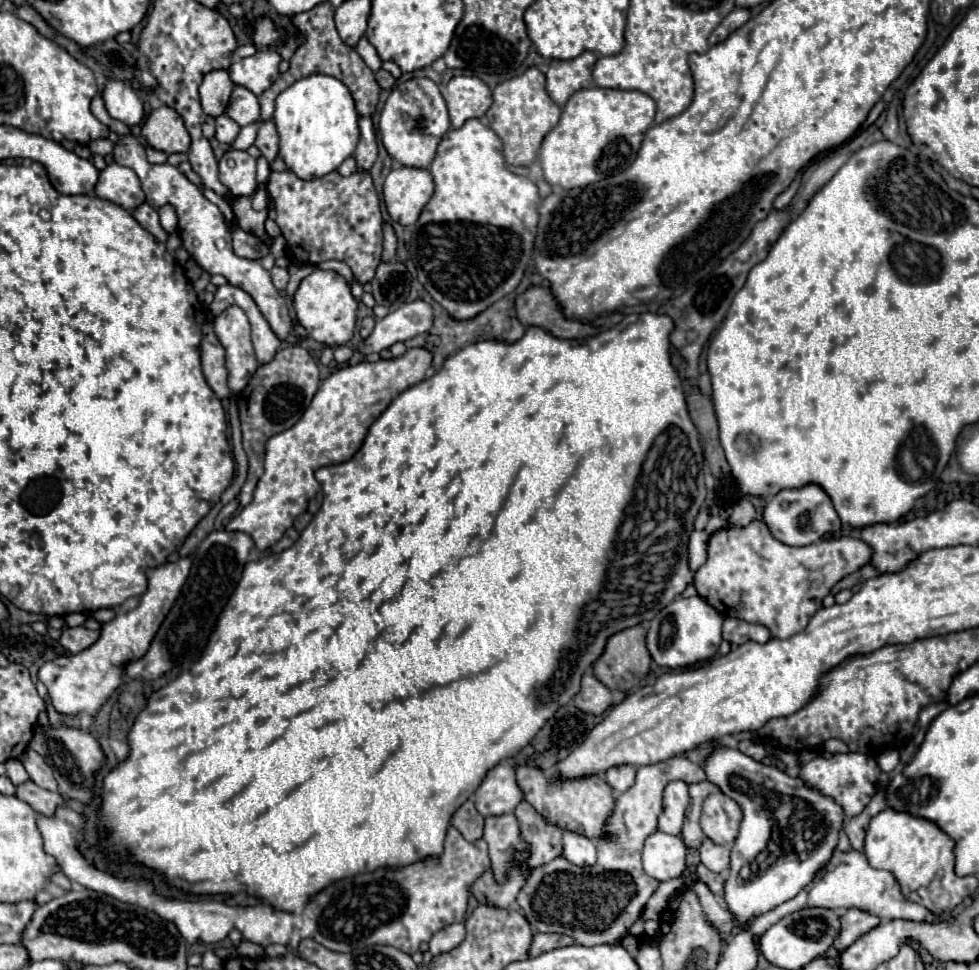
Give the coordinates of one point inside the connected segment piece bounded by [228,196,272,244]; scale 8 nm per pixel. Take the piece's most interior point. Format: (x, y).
(250, 220)

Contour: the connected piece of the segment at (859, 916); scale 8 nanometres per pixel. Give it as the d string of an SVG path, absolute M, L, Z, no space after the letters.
M848 908L842 916L840 916L840 934L834 940L834 948L838 950L838 954L842 954L848 946L852 946L862 934L870 932L874 926L878 926L880 918L858 910L858 908Z

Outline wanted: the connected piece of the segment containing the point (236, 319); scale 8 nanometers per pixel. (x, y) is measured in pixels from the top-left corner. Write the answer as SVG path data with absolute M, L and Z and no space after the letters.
M230 306L214 320L214 332L226 350L224 362L228 370L228 388L232 394L240 394L258 362L250 342L250 322L238 306Z

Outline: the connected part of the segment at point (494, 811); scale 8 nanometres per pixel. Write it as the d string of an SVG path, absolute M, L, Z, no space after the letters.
M508 762L496 764L474 792L474 804L482 816L510 814L522 798L524 794L516 784L516 770Z

